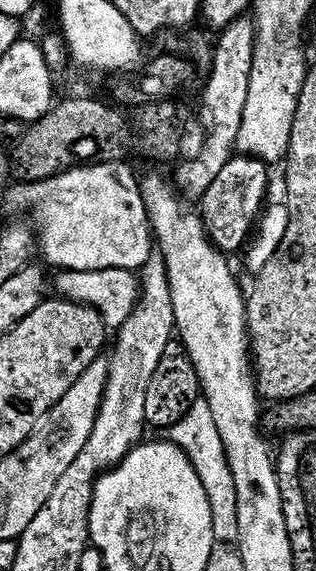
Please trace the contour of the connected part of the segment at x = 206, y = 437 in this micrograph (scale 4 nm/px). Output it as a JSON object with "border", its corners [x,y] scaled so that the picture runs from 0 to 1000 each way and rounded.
{"border":[[[627,695],[541,760],[547,760],[541,764],[544,774],[570,783],[604,807],[604,814],[655,863],[655,877],[668,884],[677,946],[699,954],[747,953],[763,942],[756,870],[750,869],[737,823],[725,813],[725,793],[712,786],[712,774],[661,715],[661,704],[646,695]]]}

